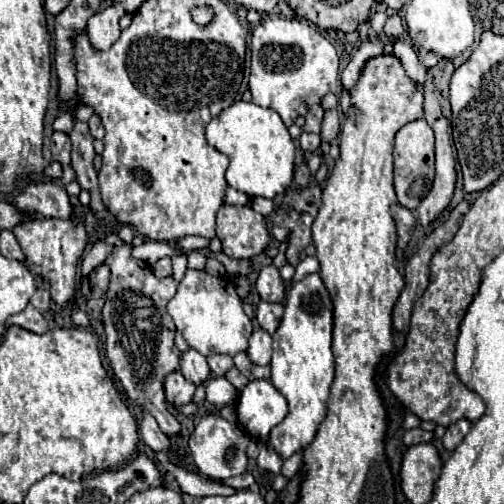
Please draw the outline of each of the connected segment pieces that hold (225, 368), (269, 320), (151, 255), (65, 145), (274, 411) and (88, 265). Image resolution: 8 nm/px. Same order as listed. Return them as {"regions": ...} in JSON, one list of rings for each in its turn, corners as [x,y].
{"regions":[[[[213,354],[213,356],[207,358],[207,362],[209,362],[211,372],[215,376],[225,376],[233,368],[233,358],[225,356],[225,354]]],[[[261,302],[255,310],[255,318],[263,330],[273,334],[279,328],[279,322],[283,318],[283,304],[271,304],[271,302]]],[[[145,240],[141,246],[133,246],[131,256],[137,260],[143,260],[145,264],[155,264],[159,258],[163,256],[179,256],[185,254],[179,246],[169,244],[169,242],[153,242],[153,240]]],[[[53,132],[51,136],[51,154],[57,162],[69,162],[71,158],[71,140],[65,132]]],[[[253,380],[239,394],[237,414],[241,426],[255,440],[265,442],[269,430],[287,416],[287,400],[269,380]]],[[[97,242],[97,244],[89,250],[89,254],[83,258],[83,262],[81,262],[81,272],[87,276],[93,268],[97,268],[99,264],[103,264],[105,258],[107,258],[111,252],[113,252],[113,244]]]]}

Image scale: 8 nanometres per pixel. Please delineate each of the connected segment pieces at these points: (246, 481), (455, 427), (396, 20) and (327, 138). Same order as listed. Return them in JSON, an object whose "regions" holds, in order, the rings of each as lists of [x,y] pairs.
{"regions":[[[[245,472],[245,474],[241,474],[241,476],[225,478],[225,480],[223,480],[223,484],[233,486],[233,488],[237,488],[237,490],[245,490],[245,488],[253,490],[253,488],[257,488],[257,484],[255,484],[255,480],[253,480],[253,476],[251,476],[249,472]]],[[[465,418],[453,422],[453,424],[447,428],[445,436],[443,436],[443,446],[445,446],[447,450],[455,450],[457,444],[461,444],[461,440],[465,438],[465,434],[469,432],[469,428],[471,428],[471,422],[465,420]]],[[[397,14],[390,16],[386,21],[383,32],[389,38],[399,37],[404,32],[402,19],[400,16]]],[[[327,110],[321,132],[319,132],[321,142],[331,144],[333,140],[337,140],[337,134],[339,134],[339,114],[337,114],[337,110]]]]}

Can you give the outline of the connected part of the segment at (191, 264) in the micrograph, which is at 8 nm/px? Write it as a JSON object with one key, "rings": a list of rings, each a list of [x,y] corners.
{"rings":[[[199,250],[187,254],[187,268],[195,268],[195,270],[203,270],[205,268],[205,262],[207,262],[207,256]]]}

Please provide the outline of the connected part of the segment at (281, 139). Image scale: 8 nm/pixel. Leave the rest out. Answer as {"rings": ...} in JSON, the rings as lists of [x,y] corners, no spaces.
{"rings":[[[243,100],[235,102],[209,122],[207,142],[219,152],[227,154],[229,168],[225,178],[229,186],[251,198],[277,198],[283,196],[285,190],[293,184],[295,144],[283,120],[271,108],[261,108],[253,102]]]}

